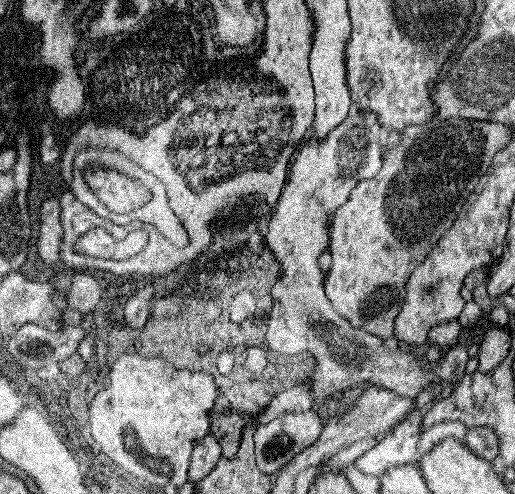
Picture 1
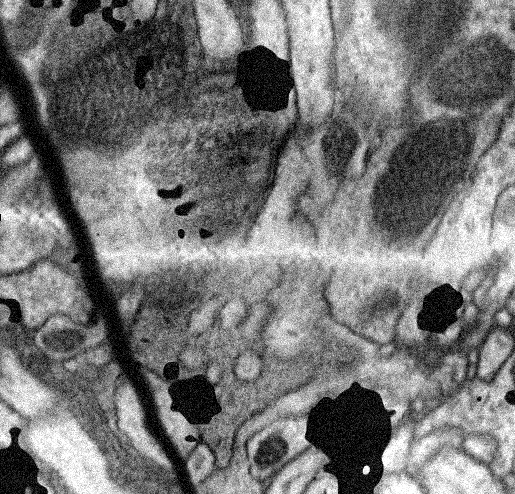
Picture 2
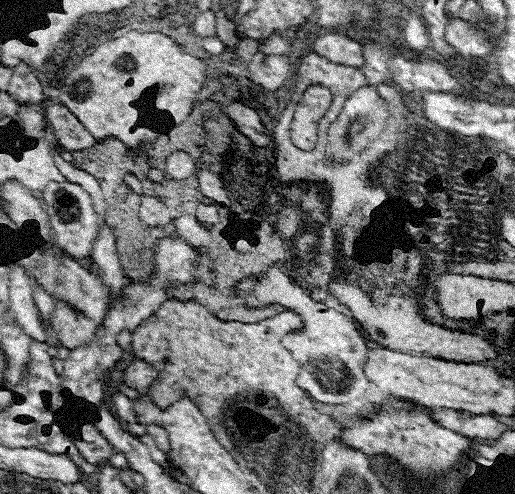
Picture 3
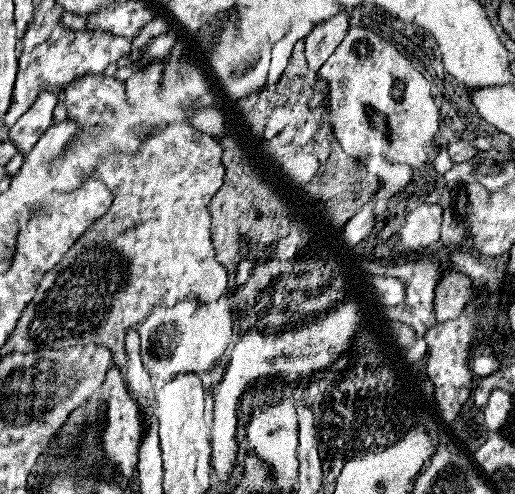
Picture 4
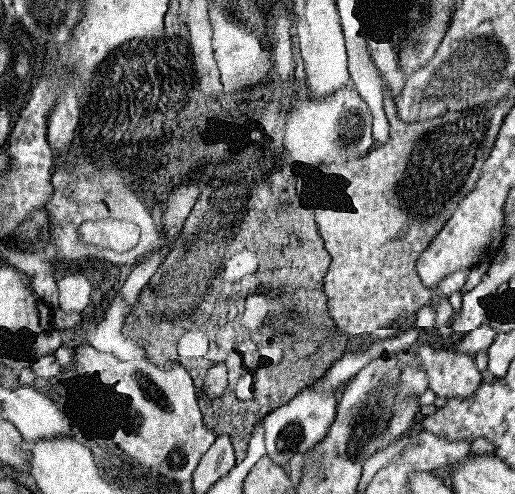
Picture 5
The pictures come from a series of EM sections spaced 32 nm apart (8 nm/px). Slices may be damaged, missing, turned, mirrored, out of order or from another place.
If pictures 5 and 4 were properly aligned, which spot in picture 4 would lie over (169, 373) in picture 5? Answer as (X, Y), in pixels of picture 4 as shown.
(356, 139)

